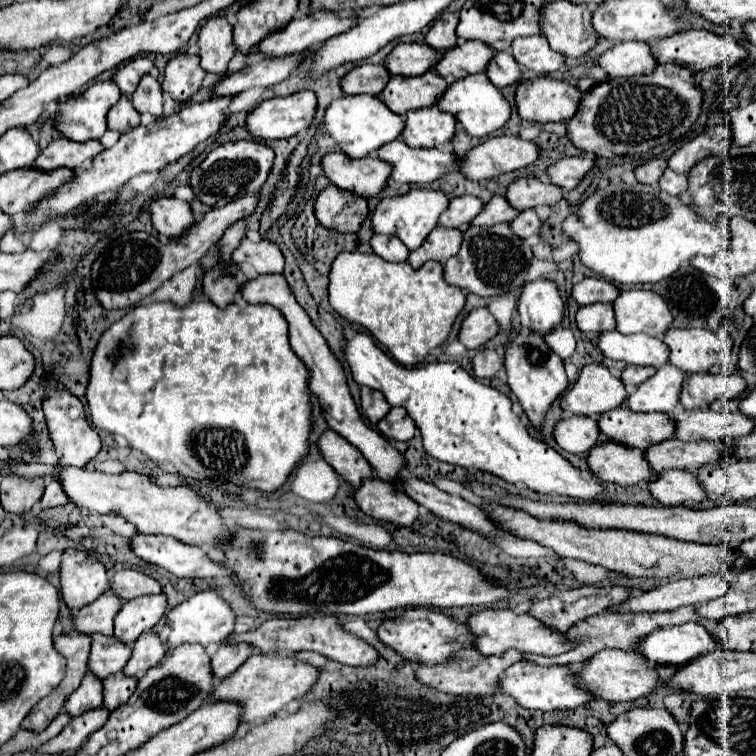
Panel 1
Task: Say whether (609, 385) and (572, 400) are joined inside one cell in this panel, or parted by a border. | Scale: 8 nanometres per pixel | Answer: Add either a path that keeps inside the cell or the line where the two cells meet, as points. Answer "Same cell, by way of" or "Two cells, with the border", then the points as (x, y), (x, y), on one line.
Same cell, by way of (605, 397), (573, 393)

